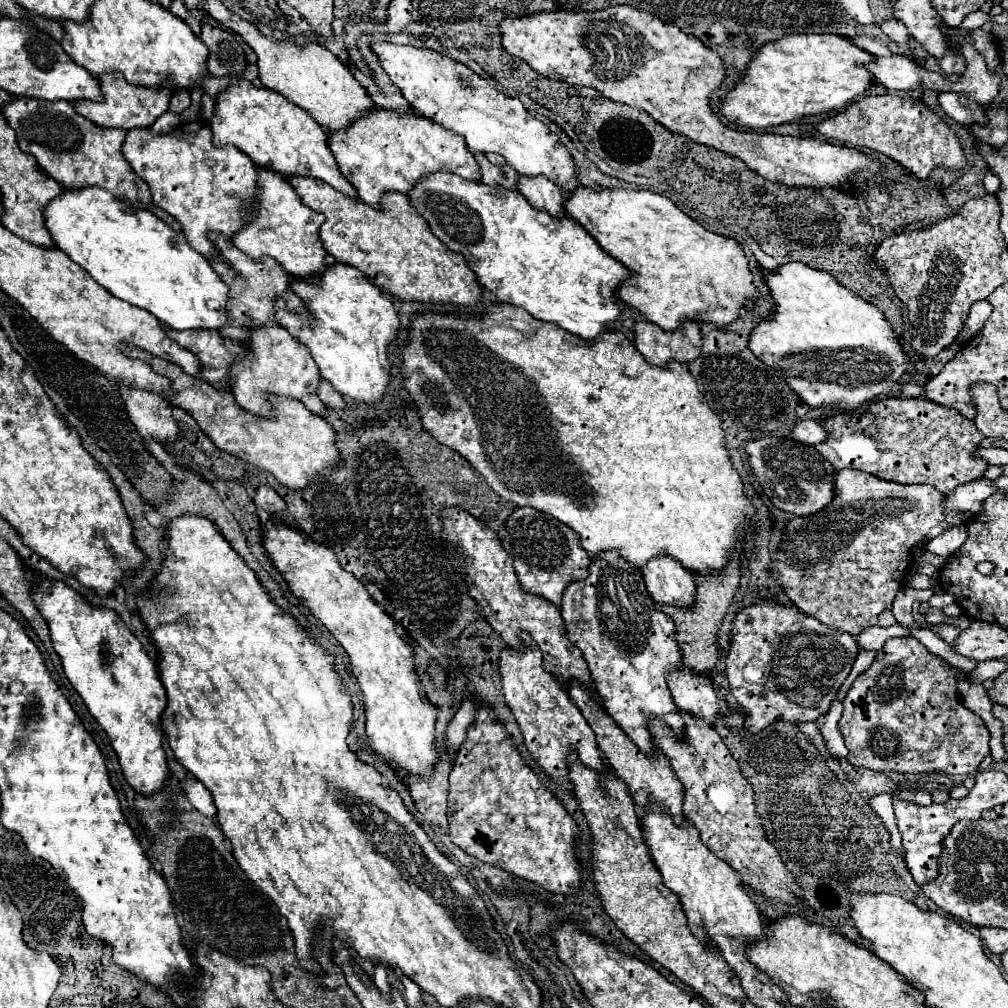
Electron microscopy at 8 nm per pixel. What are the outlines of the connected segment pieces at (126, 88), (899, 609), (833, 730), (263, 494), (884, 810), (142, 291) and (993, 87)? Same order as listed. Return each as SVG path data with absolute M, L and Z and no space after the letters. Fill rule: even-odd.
M111 72L111 76L99 76L99 86L103 92L103 102L77 100L73 106L81 116L103 128L131 130L151 126L169 108L169 98L173 96L171 92L167 92L167 88L159 88L159 92L151 92L151 88L135 88L135 84L127 84L127 80L115 76L115 72Z
M905 586L897 594L895 604L893 604L891 610L893 610L893 614L895 614L895 618L901 626L907 626L907 628L921 628L923 626L919 622L915 622L915 618L911 614L911 606L913 606L915 600L925 600L925 590L913 590L913 588Z
M835 700L831 704L831 710L827 712L823 724L819 726L819 732L827 744L827 750L829 750L829 756L833 756L835 760L843 760L847 756L847 748L843 744L843 736L839 732L839 718L841 718L841 700Z
M259 486L257 488L255 506L269 512L269 514L277 514L277 512L285 510L285 502L281 500L281 496L271 486Z
M882 793L870 799L869 805L884 821L887 829L891 833L890 843L892 846L904 856L902 839L897 828L897 820L892 807L893 796L891 794Z
M89 186L89 188L81 188L81 190L79 190L79 188L77 188L77 190L63 190L63 194L59 194L57 198L53 198L53 200L45 206L45 226L47 226L47 230L49 230L49 234L51 234L53 242L55 242L55 246L57 246L59 250L63 250L73 262L77 262L79 266L83 266L95 282L99 282L99 284L101 284L105 290L109 290L115 298L125 300L125 302L129 302L129 304L133 304L133 306L139 306L139 308L151 312L157 320L161 320L161 322L167 324L169 328L173 328L173 330L187 330L187 328L221 328L221 326L225 326L225 324L227 324L225 304L227 304L227 292L229 292L229 288L227 288L227 284L215 274L215 270L211 268L209 260L207 260L205 256L201 256L199 252L195 252L195 250L187 244L185 234L175 232L173 228L169 228L161 218L157 218L157 216L151 214L149 210L143 210L143 208L128 210L129 207L128 202L115 198L115 196L109 194L105 188Z
M971 34L963 36L963 56L967 58L965 74L957 82L949 84L943 90L945 92L947 90L953 90L953 92L961 90L961 94L975 98L979 106L985 106L999 94L1001 80L999 80L999 76L995 72L991 72L987 68L983 56L973 52L973 48L971 48Z

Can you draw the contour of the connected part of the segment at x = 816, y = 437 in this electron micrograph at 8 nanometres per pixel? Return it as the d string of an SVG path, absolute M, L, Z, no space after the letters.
M801 420L793 430L791 436L801 442L801 444L819 444L827 438L827 432L823 430L823 426L815 420Z

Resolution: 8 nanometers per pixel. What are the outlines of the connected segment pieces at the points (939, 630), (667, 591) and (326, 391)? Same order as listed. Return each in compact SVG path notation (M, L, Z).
M947 624L932 625L931 630L938 634L941 638L943 638L943 640L945 640L945 642L951 646L955 644L955 640L961 632L957 627Z
M655 556L655 560L649 560L641 572L647 592L657 604L687 608L695 602L693 576L691 572L685 572L679 560L671 560L671 556Z
M321 378L321 382L319 382L317 396L321 398L321 402L323 402L323 404L333 406L333 408L337 408L337 410L343 410L343 406L345 406L343 396L339 396L339 392L335 392L335 390L331 388L331 384L327 384L323 378Z

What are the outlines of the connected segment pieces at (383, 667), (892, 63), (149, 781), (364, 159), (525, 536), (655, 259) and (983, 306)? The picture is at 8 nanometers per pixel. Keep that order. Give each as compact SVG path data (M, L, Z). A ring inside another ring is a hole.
M267 520L261 530L263 550L281 572L293 596L335 636L349 656L351 672L363 692L367 746L385 762L395 760L393 766L399 778L407 772L431 776L437 758L433 746L437 708L421 696L413 666L413 648L397 634L391 616L375 604L367 588L351 572L341 568L331 548L317 544L305 532L287 524Z
M901 54L877 56L875 62L867 64L867 70L889 92L909 92L917 86L931 90L931 74L927 74L925 68L919 68L911 58L905 58Z
M41 578L35 584L35 604L39 604L39 612L47 620L53 650L61 658L65 676L83 698L91 716L107 732L125 780L141 794L161 790L169 772L161 746L161 712L167 696L155 660L147 656L141 642L113 610L91 606L61 580Z
M373 108L347 128L327 132L327 144L341 174L355 186L359 198L373 208L379 208L379 198L385 192L397 190L407 194L415 182L429 172L447 170L467 180L481 178L473 154L463 144L463 136L455 136L441 124L415 112Z
M515 508L505 524L503 548L513 558L513 568L523 588L539 594L555 606L561 604L561 594L573 580L583 580L591 564L589 554L579 546L579 536L557 518L535 508Z
M577 186L575 192L571 192L571 196L565 200L565 212L575 220L579 222L597 242L599 246L609 254L613 256L615 260L619 260L627 270L633 272L631 278L627 278L619 288L617 288L617 298L631 306L631 308L637 308L649 322L655 322L657 326L661 326L663 330L675 330L679 328L685 320L693 320L693 322L709 322L709 324L715 324L717 328L723 328L723 326L729 326L733 320L737 320L741 316L741 312L745 310L745 300L755 300L759 296L757 288L753 286L751 282L751 272L747 268L747 258L741 250L741 246L731 240L731 238L725 238L725 236L719 236L719 234L713 234L709 230L705 230L701 224L697 224L695 220L691 220L683 210L679 210L669 198L661 196L661 194L655 194L655 192L649 192L649 190L625 190L625 188L601 188L601 190L593 190L593 188L585 188L585 186Z
M979 300L971 306L971 312L969 312L969 320L965 322L965 328L961 330L961 336L957 338L961 344L969 342L977 332L981 332L981 328L985 326L987 318L991 316L991 304L987 300Z

